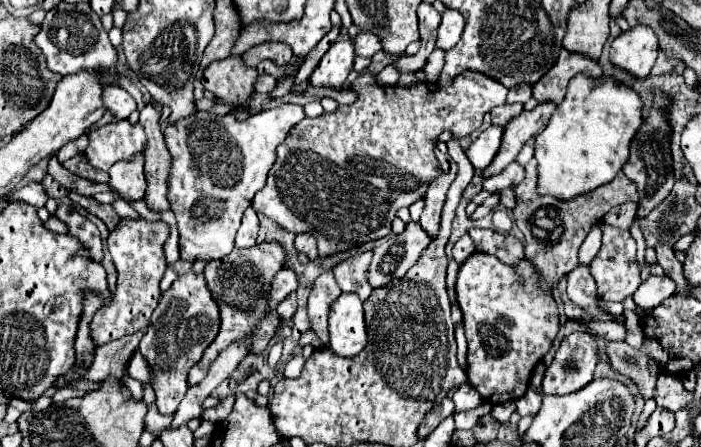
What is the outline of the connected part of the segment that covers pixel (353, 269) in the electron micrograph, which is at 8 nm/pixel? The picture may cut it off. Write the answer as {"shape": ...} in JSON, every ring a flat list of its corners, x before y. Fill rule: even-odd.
{"shape":[[363,252,337,264,333,274,343,292,355,292,361,300,369,298,373,288,369,286,369,282,365,282,365,268,369,266,371,258,373,258,373,252]]}

